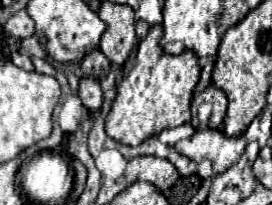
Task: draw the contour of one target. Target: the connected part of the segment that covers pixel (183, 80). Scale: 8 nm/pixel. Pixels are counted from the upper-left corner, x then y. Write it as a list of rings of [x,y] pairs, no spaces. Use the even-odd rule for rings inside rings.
[[[152,25],[148,35],[140,41],[136,65],[130,75],[118,85],[116,99],[106,119],[106,133],[124,145],[136,147],[164,129],[190,121],[192,91],[200,79],[198,57],[194,51],[184,51],[180,55],[166,53],[160,45],[162,35],[162,25]]]

